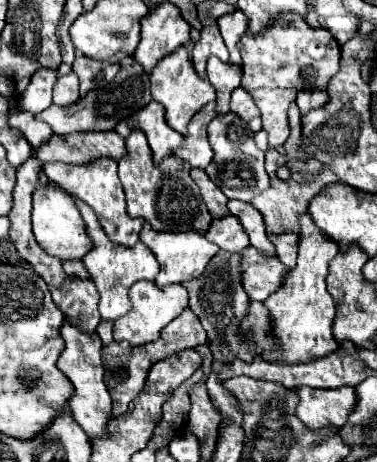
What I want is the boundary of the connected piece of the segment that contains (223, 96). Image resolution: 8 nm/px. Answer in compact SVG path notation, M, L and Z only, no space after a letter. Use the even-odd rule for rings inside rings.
M216 57L208 59L208 81L216 89L216 111L228 113L230 111L230 93L242 81L242 67L232 63L222 63Z

